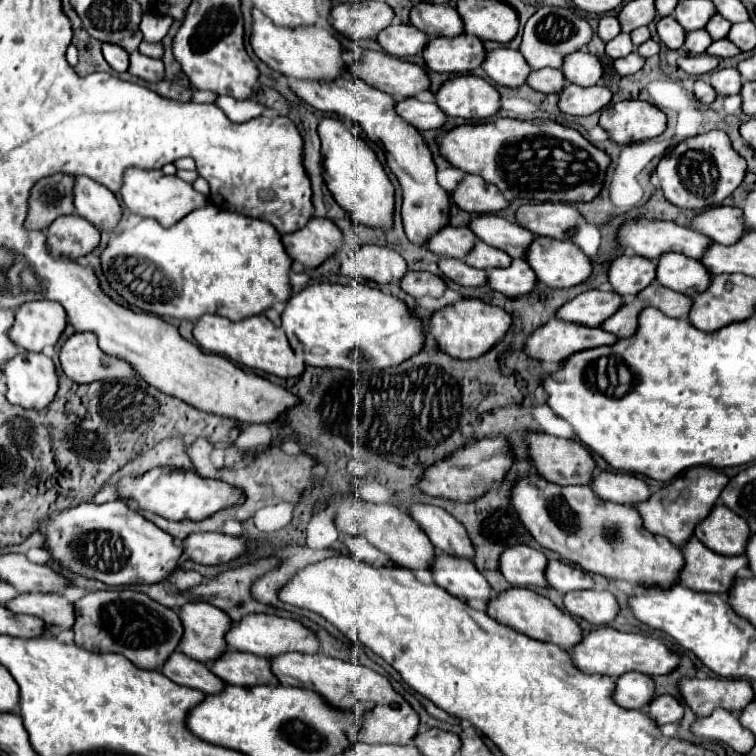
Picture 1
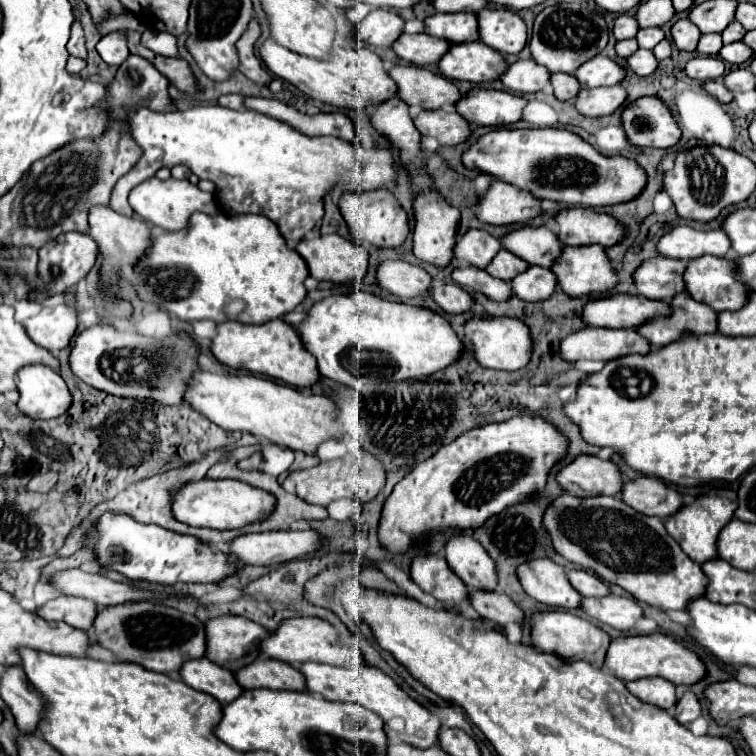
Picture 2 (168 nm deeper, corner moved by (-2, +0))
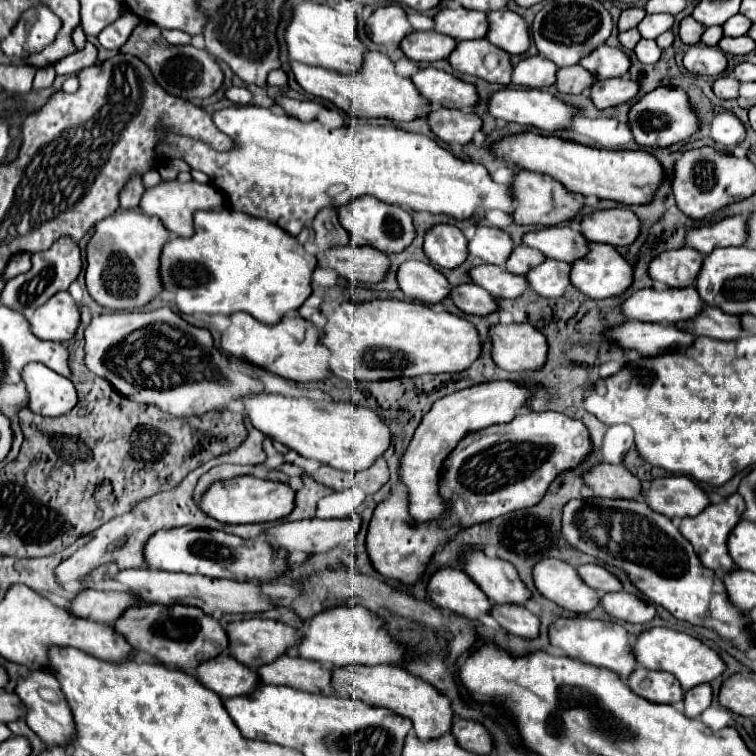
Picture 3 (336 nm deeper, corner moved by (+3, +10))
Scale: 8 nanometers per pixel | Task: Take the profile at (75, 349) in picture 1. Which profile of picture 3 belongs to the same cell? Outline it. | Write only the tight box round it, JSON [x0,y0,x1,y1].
[85,308,265,416]

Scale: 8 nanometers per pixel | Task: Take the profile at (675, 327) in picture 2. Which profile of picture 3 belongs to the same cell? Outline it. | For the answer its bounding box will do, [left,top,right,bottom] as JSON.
[687,306,745,340]

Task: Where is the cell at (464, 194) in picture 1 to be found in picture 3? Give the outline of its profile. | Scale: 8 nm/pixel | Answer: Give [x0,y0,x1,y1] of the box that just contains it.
[511,170,583,226]

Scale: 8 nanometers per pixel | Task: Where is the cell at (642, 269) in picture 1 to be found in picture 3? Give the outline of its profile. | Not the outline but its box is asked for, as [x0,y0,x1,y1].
[649,246,705,288]

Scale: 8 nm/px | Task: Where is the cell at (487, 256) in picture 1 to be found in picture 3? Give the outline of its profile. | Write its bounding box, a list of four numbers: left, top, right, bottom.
[505,246,545,274]

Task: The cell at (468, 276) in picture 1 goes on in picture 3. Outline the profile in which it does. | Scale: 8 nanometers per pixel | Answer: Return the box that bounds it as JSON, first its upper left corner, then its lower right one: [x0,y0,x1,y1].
[471,264,529,300]

